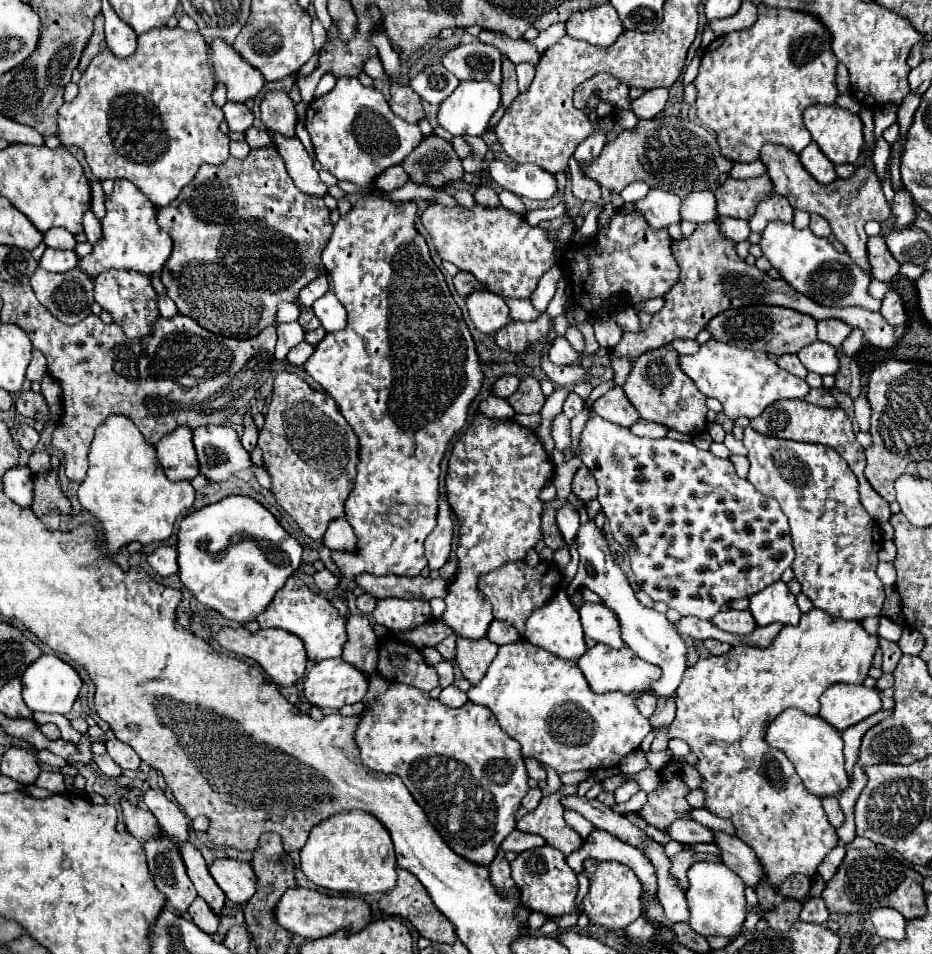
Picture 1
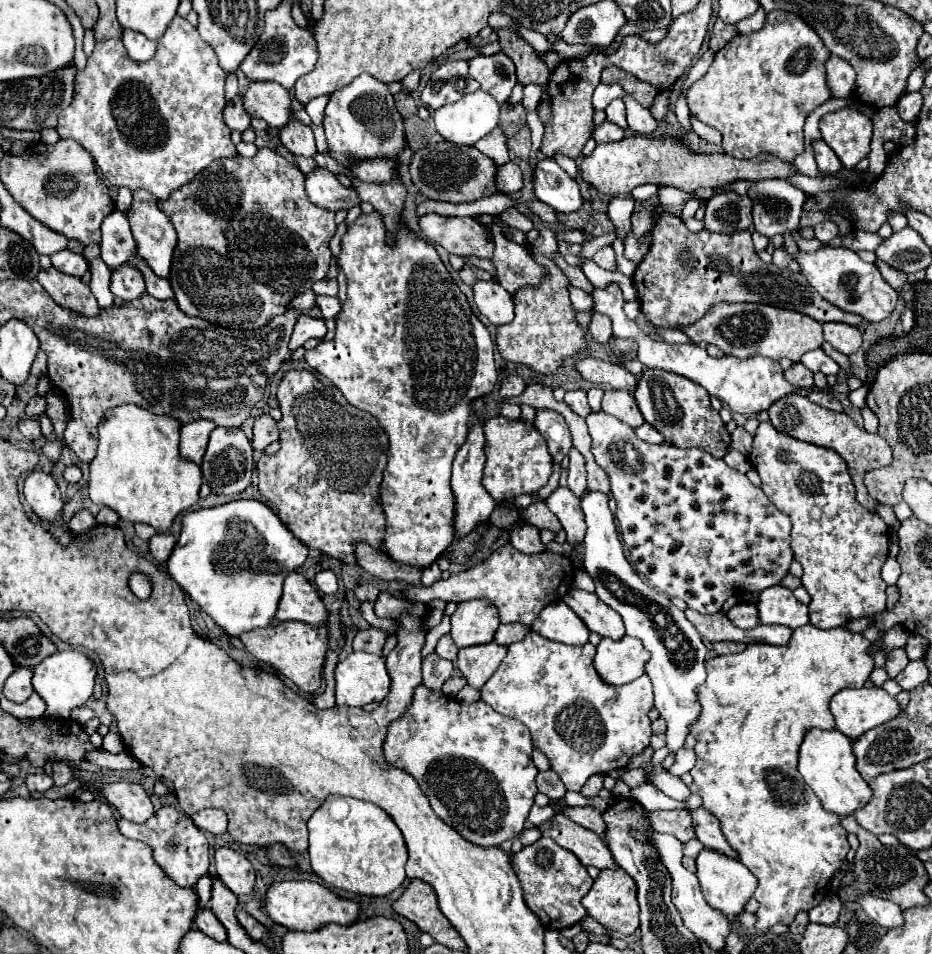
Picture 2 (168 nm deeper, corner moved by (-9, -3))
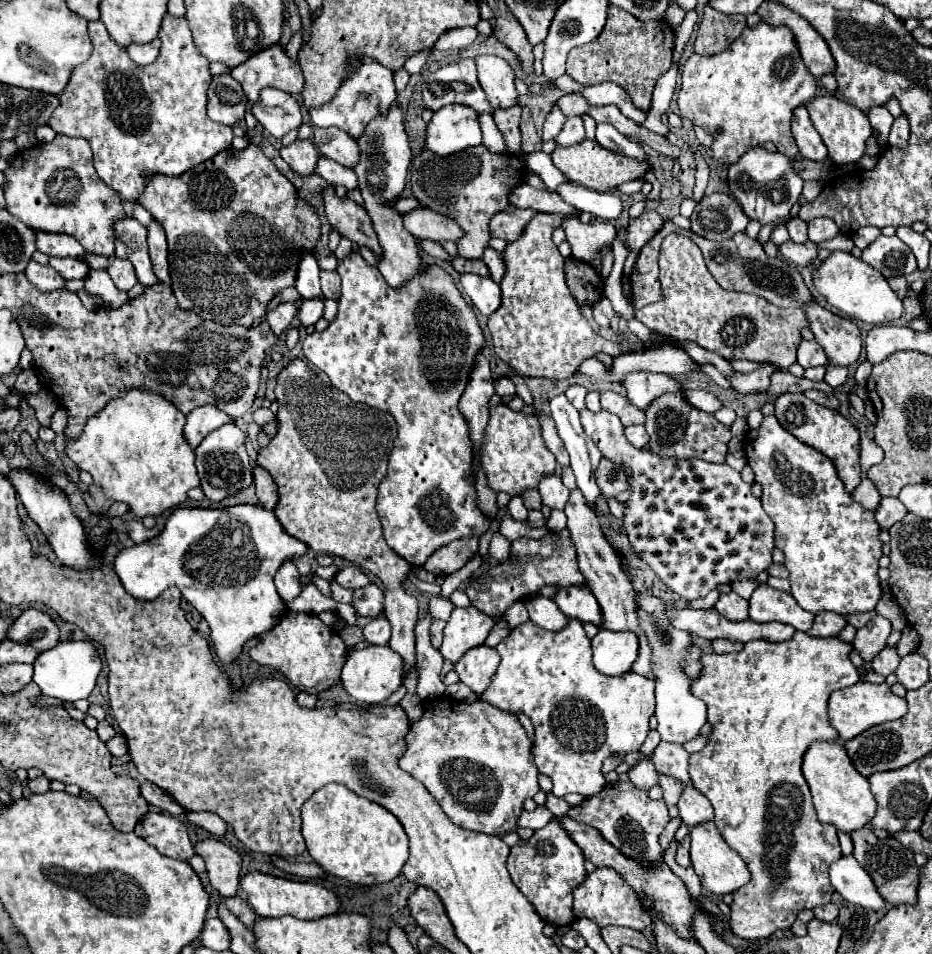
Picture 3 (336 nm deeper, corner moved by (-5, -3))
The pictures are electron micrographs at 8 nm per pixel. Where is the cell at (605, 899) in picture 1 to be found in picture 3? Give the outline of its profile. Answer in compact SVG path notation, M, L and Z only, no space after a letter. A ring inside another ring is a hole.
M608 866L596 868L592 874L588 874L586 880L572 892L572 896L574 896L574 916L588 918L596 922L600 928L614 924L614 926L628 926L634 930L644 930L648 924L652 924L652 918L642 908L640 898L634 896L632 886L616 870Z

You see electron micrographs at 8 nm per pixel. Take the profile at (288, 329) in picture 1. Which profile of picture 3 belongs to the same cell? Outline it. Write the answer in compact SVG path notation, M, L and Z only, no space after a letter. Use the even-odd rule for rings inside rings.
M312 298L312 300L302 300L300 304L300 324L302 326L314 326L324 314L324 300L322 298Z

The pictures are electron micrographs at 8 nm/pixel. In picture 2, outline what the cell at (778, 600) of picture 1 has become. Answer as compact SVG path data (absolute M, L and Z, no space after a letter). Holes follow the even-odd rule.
M774 586L760 592L756 606L762 624L782 624L792 630L808 624L808 608L796 600L792 590L784 586Z

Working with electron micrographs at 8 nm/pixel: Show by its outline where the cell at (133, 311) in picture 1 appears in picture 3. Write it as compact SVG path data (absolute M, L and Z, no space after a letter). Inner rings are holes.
M112 258L110 266L108 266L108 274L110 274L112 282L120 290L130 290L138 282L134 266L128 260L124 260L124 258Z

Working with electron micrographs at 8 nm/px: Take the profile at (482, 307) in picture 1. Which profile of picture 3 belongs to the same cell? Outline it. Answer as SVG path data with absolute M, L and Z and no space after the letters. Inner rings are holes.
M460 274L460 284L464 292L470 296L474 308L482 314L490 316L500 306L500 286L492 278L482 278L478 274Z

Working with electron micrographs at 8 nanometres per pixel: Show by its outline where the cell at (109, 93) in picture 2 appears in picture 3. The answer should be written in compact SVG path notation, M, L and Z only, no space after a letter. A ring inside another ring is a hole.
M170 14L162 18L162 26L158 32L158 38L162 40L162 50L158 60L150 66L136 66L128 58L126 48L120 48L116 42L110 40L100 20L88 22L88 32L94 44L94 52L88 64L80 64L80 68L76 68L76 72L72 74L72 80L68 82L64 96L60 96L60 106L52 112L48 124L58 134L82 136L92 144L94 168L98 176L104 180L104 184L108 184L114 192L134 202L144 190L144 170L150 170L154 174L180 176L192 166L198 166L200 162L232 146L232 128L216 124L204 112L208 100L206 90L212 74L208 68L208 60L200 56L194 44L186 18L176 18Z

